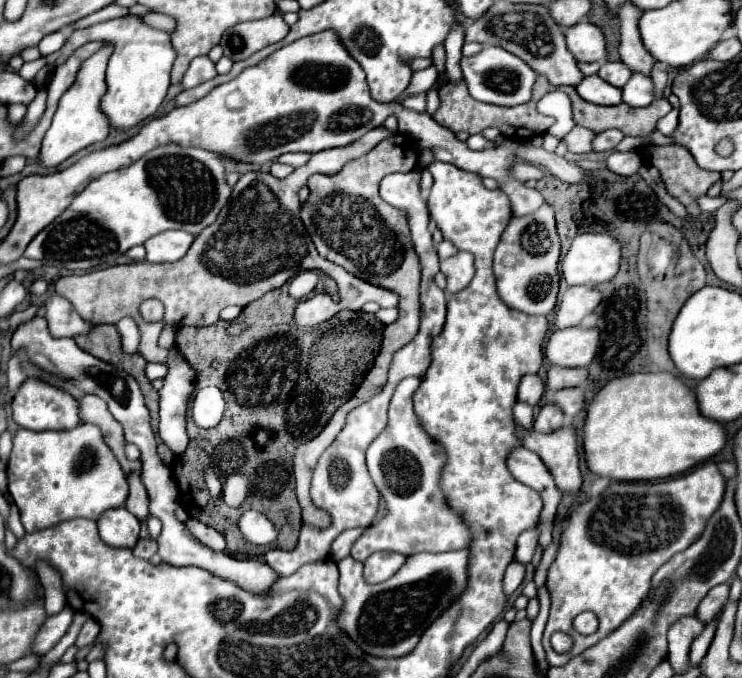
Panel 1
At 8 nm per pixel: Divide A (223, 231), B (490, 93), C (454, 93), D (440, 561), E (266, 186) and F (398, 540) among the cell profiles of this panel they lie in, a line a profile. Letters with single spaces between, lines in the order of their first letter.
A E
B
C
D
F

